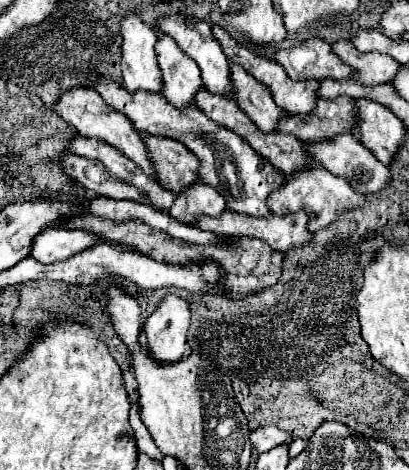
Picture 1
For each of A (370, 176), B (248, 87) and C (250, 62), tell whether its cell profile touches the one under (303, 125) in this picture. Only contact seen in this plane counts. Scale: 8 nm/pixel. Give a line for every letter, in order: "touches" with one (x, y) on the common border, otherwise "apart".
A: touches (326, 138)
B: touches (279, 120)
C: touches (307, 113)

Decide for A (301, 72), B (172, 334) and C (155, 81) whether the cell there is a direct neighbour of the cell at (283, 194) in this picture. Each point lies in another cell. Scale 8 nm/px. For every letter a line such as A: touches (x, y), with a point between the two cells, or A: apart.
A: apart
B: apart
C: apart

